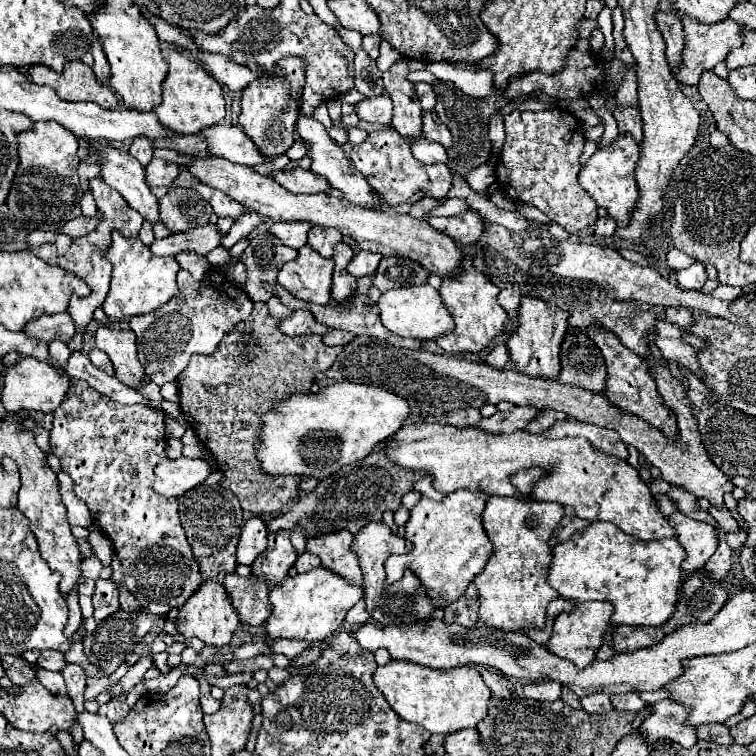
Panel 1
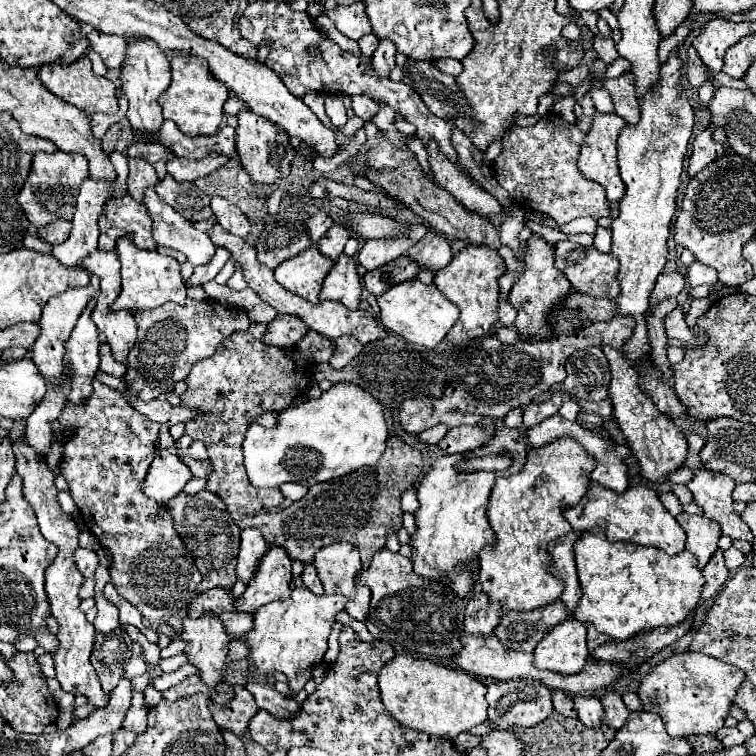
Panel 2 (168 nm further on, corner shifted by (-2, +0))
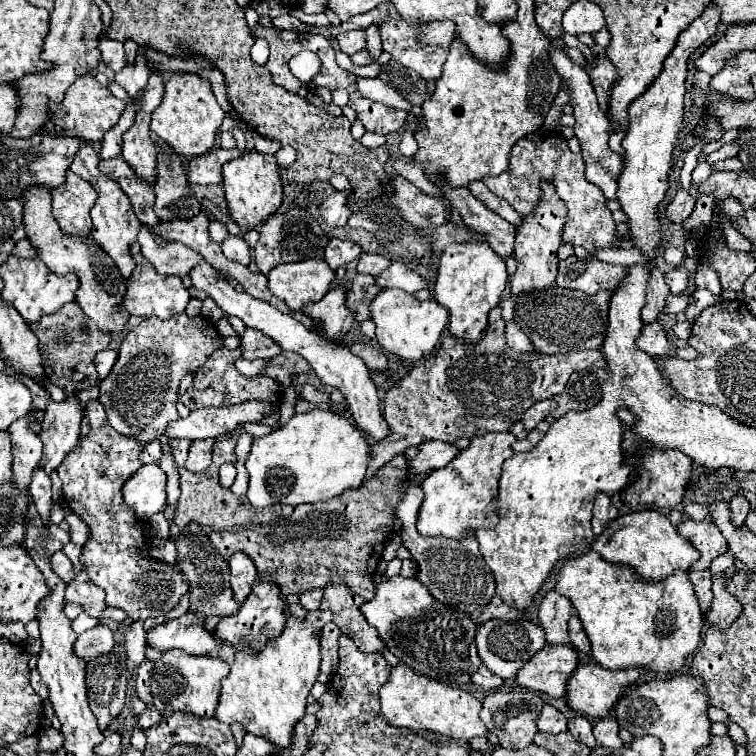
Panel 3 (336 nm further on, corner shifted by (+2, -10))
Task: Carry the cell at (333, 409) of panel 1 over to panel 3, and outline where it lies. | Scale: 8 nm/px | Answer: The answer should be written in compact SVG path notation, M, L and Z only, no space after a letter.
M314 408L306 414L294 414L282 428L252 440L252 452L246 456L250 474L246 496L256 508L330 500L348 488L358 488L366 476L368 462L370 444L366 434L332 410Z

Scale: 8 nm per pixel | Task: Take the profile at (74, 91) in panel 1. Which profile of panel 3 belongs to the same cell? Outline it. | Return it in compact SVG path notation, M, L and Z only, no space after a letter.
M84 74L72 84L72 88L68 88L62 104L56 104L56 126L58 130L64 130L64 136L78 136L88 142L100 142L104 134L120 120L124 108L126 104L112 96L112 92L106 86L98 84L98 80L92 74Z

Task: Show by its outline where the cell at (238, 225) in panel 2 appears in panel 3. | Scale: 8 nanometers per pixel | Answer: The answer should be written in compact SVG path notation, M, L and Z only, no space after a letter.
M228 234L228 238L222 242L222 250L224 250L224 256L230 260L236 260L246 266L250 264L250 248L242 236Z

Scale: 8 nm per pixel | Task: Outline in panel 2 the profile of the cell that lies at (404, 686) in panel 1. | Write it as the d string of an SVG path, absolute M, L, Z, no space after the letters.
M404 654L404 656L396 656L380 670L378 686L380 686L380 694L382 694L382 702L384 702L386 710L400 724L406 724L414 730L430 732L430 734L442 736L442 738L456 738L460 732L468 732L486 720L486 710L488 710L486 686L462 670L444 668L442 664L434 664L430 660L412 658L412 656Z

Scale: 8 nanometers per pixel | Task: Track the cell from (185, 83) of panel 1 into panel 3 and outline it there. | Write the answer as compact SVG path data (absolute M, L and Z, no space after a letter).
M174 74L166 82L166 94L162 104L152 112L150 128L162 140L166 140L180 156L200 156L206 154L214 142L216 132L224 120L224 110L218 106L210 82L198 74Z

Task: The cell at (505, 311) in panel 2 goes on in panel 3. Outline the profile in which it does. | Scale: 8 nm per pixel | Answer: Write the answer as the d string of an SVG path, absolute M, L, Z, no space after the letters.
M514 320L506 322L506 346L510 346L516 352L532 352L528 336L520 330L520 326Z

